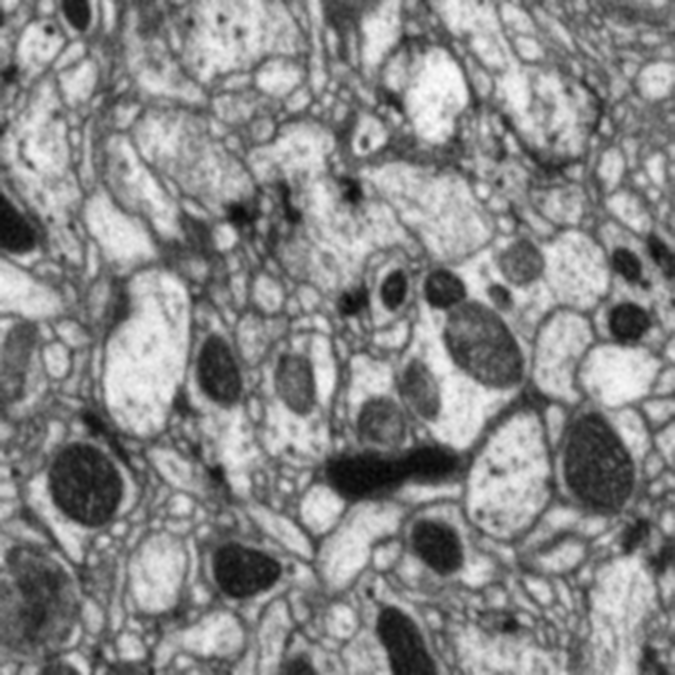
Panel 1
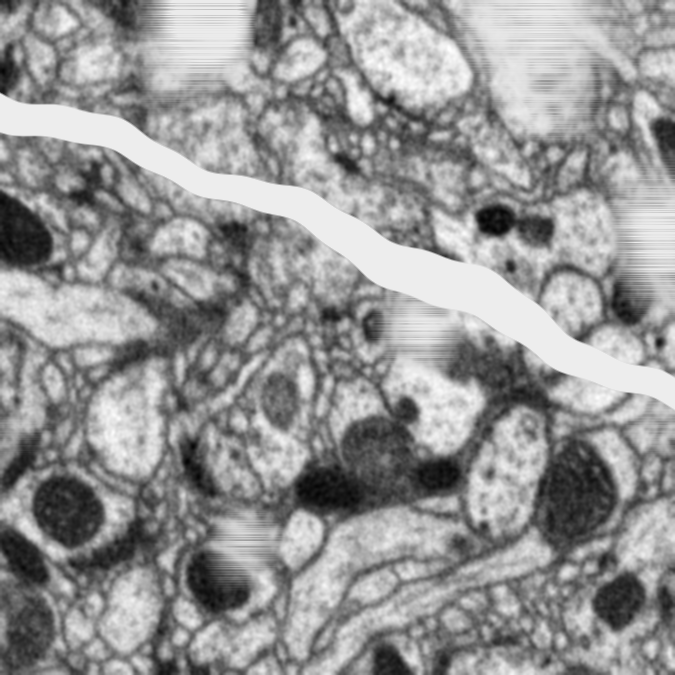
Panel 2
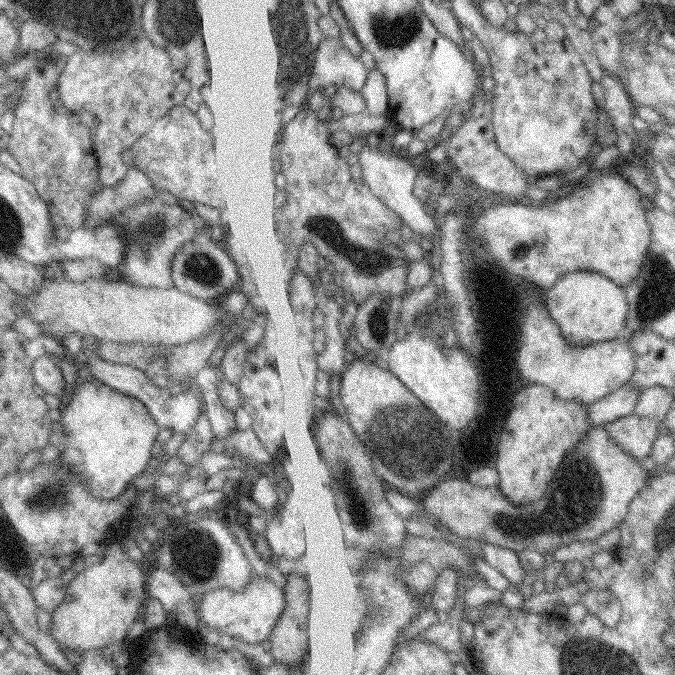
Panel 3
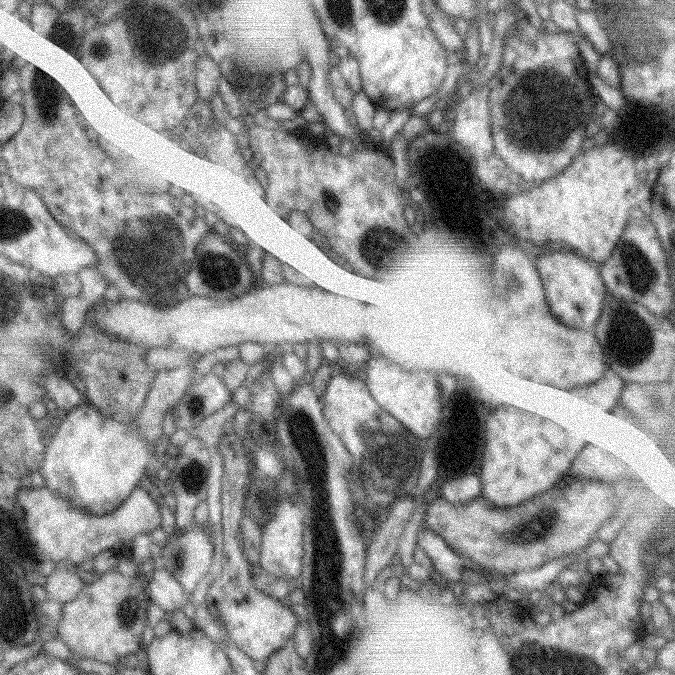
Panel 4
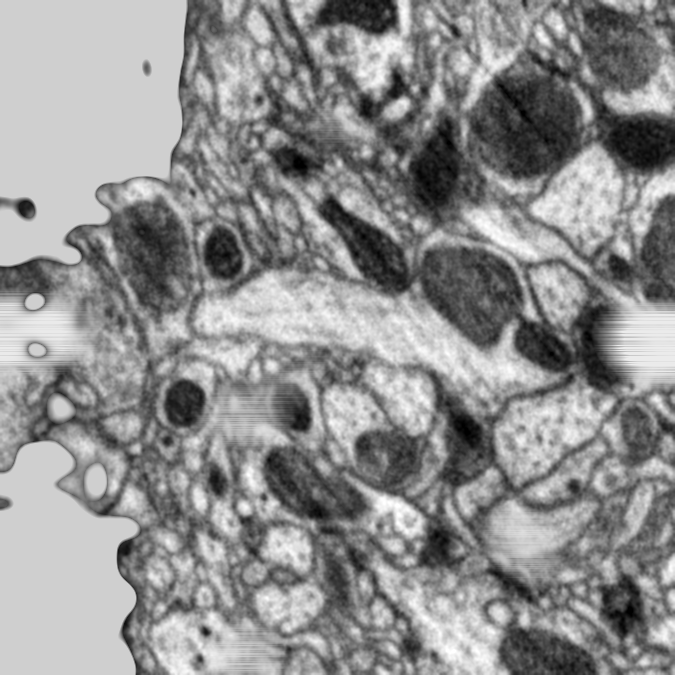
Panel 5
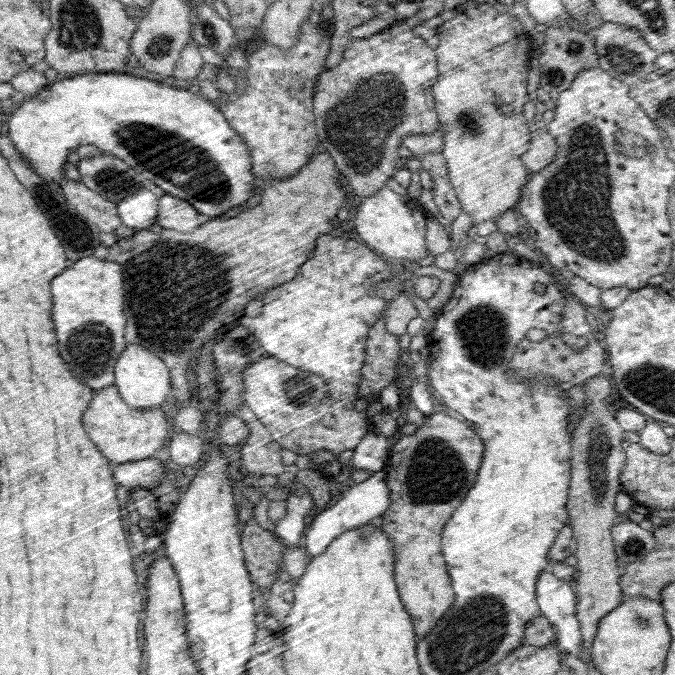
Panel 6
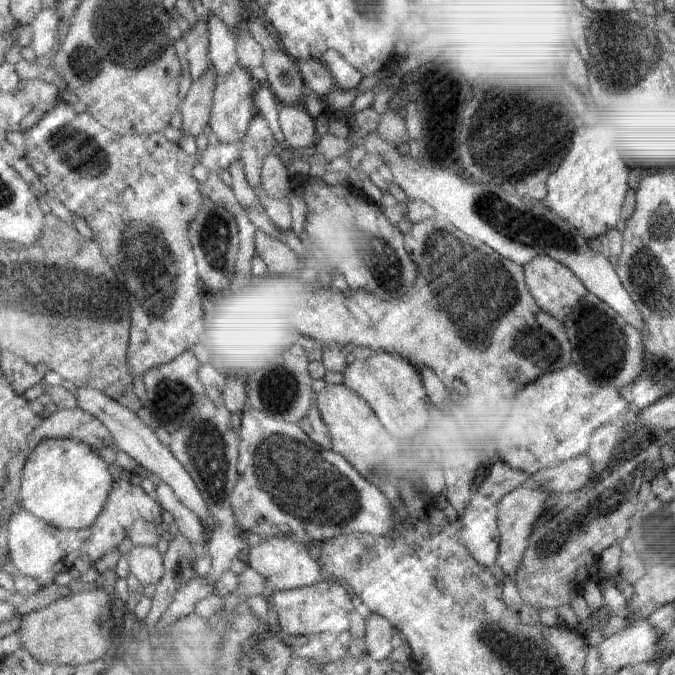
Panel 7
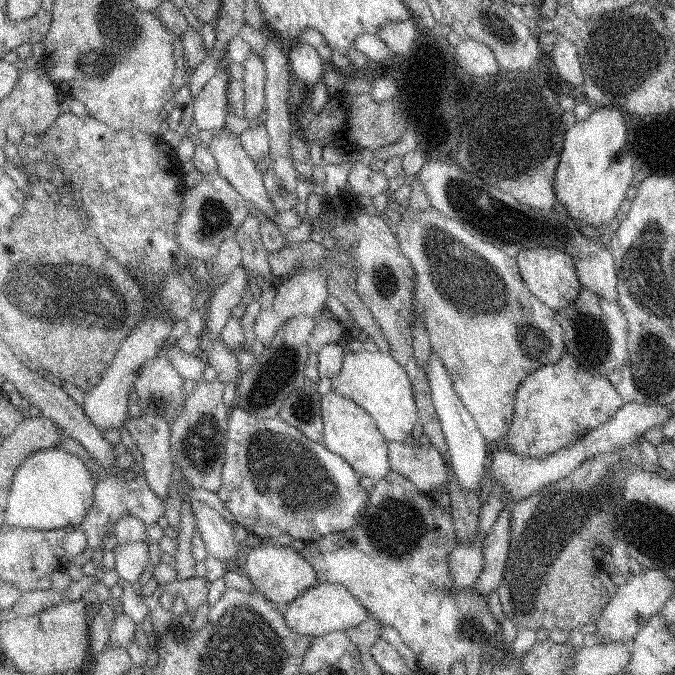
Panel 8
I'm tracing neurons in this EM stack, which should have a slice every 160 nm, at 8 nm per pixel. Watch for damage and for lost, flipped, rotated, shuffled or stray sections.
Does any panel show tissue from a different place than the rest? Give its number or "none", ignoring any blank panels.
6

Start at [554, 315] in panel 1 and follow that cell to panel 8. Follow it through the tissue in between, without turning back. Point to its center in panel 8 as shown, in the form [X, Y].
[549, 273]

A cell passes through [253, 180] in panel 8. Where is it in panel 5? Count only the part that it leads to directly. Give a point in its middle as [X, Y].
[244, 94]

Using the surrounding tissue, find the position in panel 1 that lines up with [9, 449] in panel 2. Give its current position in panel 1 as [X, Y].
[16, 432]

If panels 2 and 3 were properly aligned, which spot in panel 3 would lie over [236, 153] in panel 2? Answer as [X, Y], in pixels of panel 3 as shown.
[205, 170]

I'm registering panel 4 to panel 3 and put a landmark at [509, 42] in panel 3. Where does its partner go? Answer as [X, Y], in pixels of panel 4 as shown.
[504, 30]

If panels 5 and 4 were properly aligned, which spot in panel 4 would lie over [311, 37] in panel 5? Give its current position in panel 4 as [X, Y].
[319, 25]

